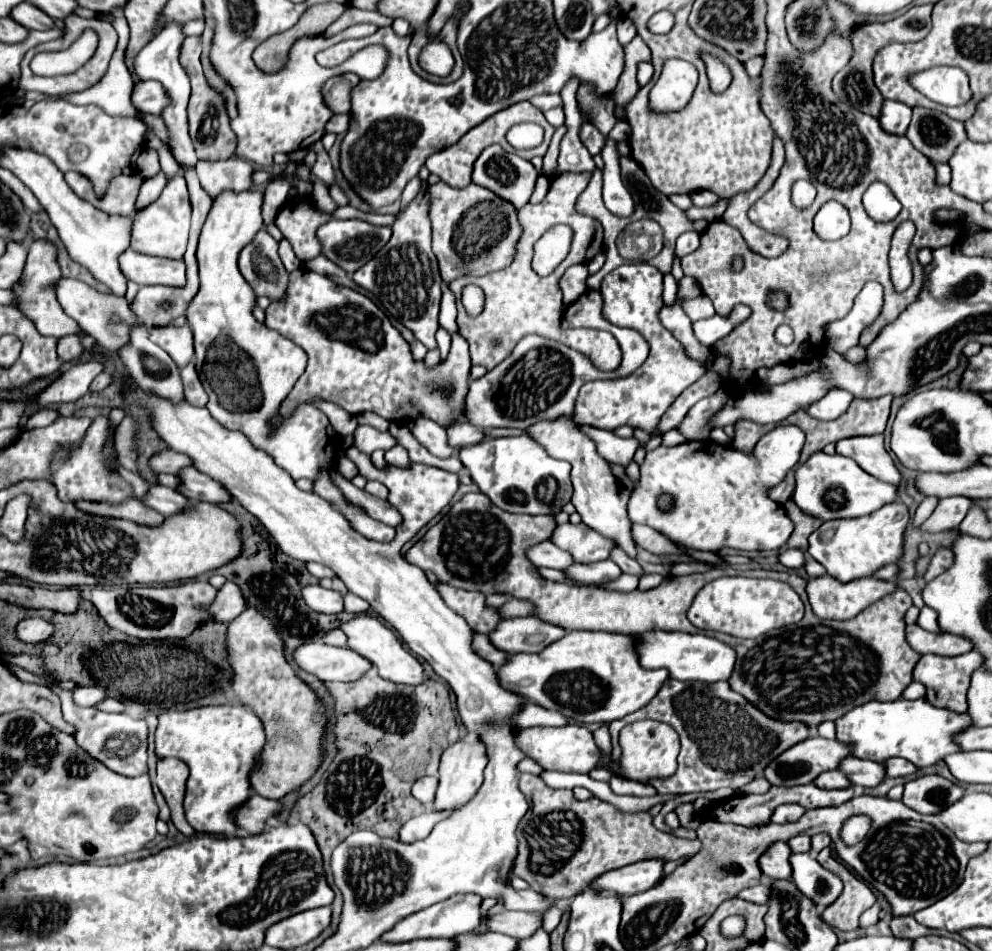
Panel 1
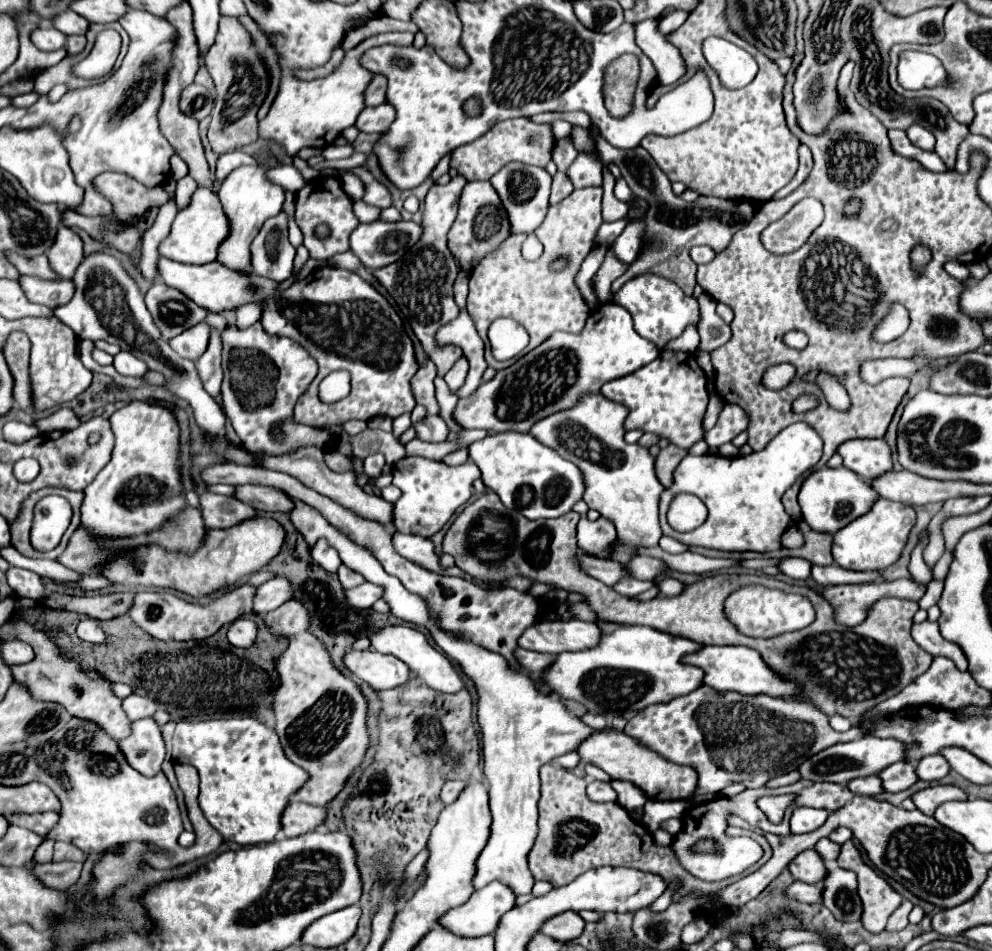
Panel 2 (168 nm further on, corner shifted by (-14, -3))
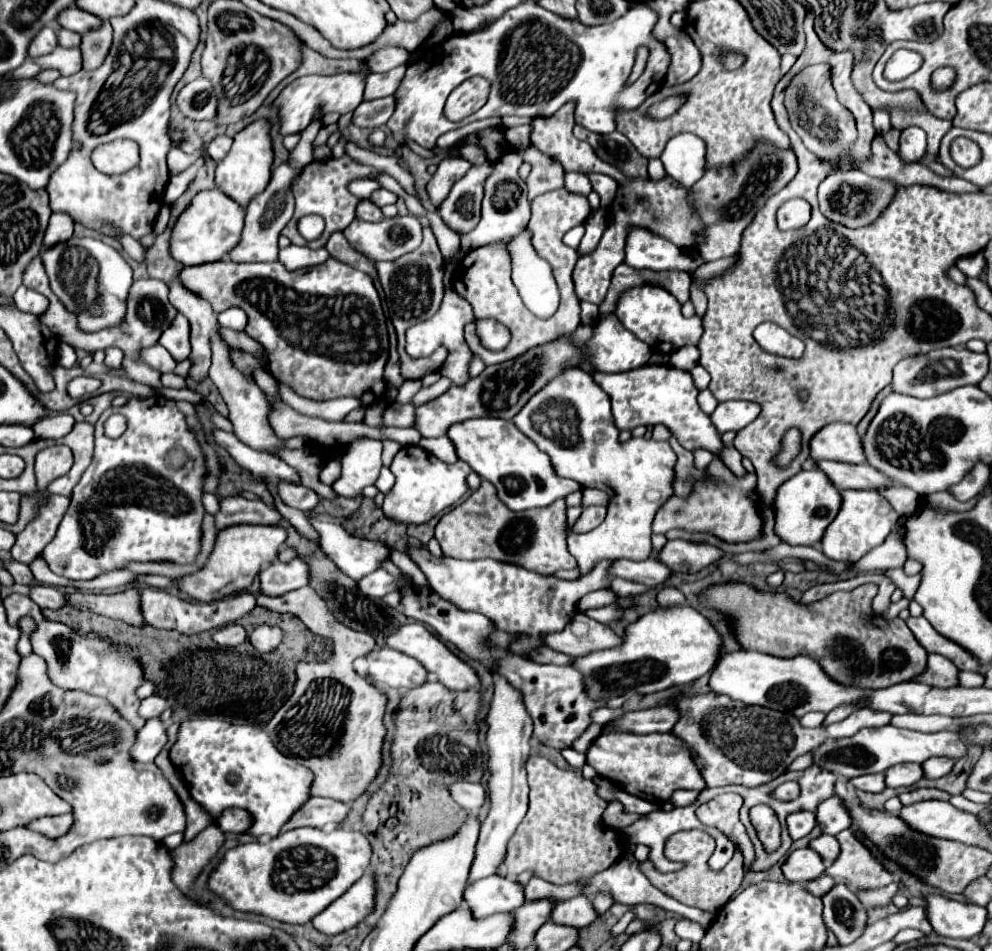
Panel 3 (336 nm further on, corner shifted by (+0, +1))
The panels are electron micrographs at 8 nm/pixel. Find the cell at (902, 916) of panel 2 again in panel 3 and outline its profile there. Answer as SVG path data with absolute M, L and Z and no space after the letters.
M892 882L892 884L888 884L886 888L880 888L880 890L860 892L858 898L860 898L860 902L862 902L868 910L872 910L872 908L884 908L884 906L888 906L888 904L892 902L892 898L896 896L896 892L898 892L898 884Z

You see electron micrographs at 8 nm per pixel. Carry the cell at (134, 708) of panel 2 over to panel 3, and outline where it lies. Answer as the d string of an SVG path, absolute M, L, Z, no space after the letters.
M150 696L150 698L140 700L138 714L140 714L142 718L156 718L164 708L166 708L166 700L164 700L164 698L160 698L160 696Z

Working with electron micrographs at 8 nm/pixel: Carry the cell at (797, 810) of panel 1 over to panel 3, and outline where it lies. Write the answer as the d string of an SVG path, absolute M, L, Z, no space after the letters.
M806 810L792 812L786 816L786 826L788 826L790 838L798 840L798 838L810 834L810 830L816 826L816 816L814 816L814 812L806 812Z

